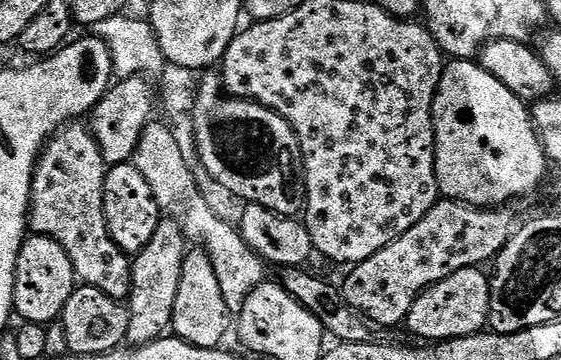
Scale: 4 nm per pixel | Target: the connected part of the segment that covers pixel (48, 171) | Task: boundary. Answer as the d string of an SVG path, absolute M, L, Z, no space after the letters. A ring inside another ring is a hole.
M73 123L58 130L40 155L36 163L36 174L32 176L32 207L30 229L33 234L54 239L70 255L77 278L90 287L106 291L115 301L127 302L132 290L132 263L129 254L123 253L114 243L108 230L104 214L104 180L109 166L102 159L102 151L94 139L91 128L84 123Z

